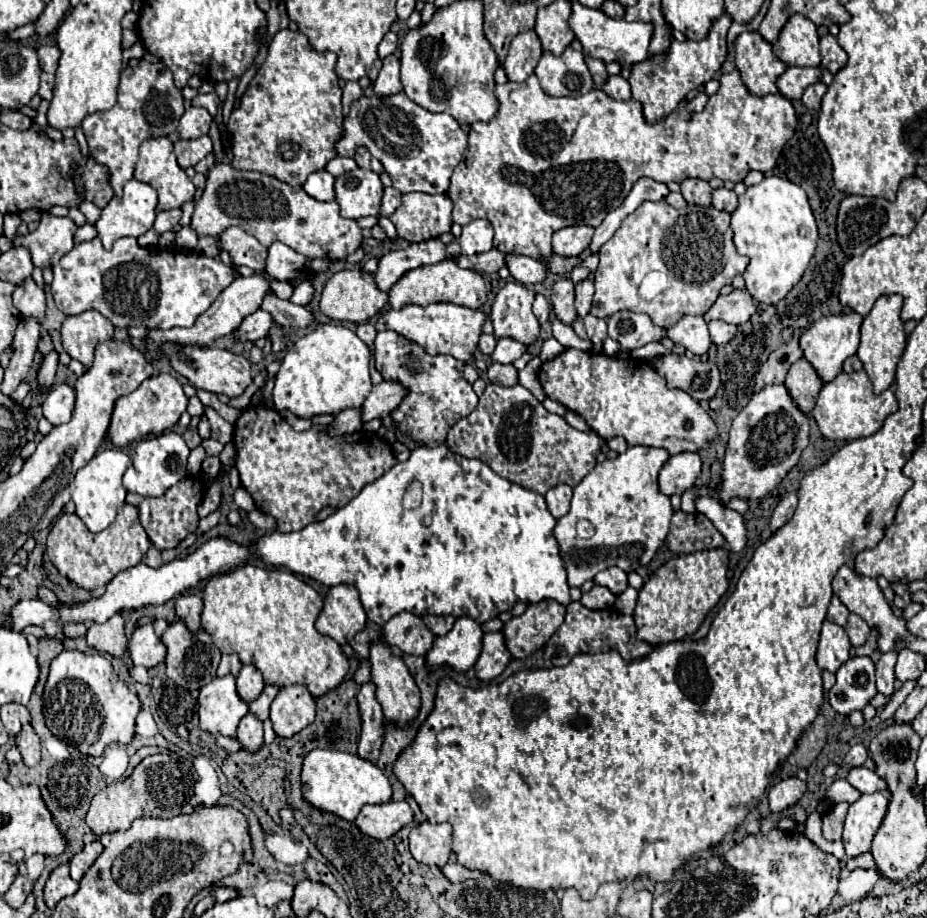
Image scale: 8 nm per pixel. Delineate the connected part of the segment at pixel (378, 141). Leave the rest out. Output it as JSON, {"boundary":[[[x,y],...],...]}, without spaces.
{"boundary":[[[404,92],[386,98],[376,94],[368,98],[362,94],[352,102],[334,150],[342,158],[354,158],[360,146],[366,146],[370,154],[382,162],[396,190],[404,194],[444,194],[466,150],[466,134],[450,114],[434,114],[412,102]]]}

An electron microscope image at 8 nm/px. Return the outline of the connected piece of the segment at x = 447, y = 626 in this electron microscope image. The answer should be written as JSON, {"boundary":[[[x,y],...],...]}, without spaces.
{"boundary":[[[430,614],[424,616],[424,624],[426,624],[436,636],[448,634],[448,632],[452,630],[454,622],[456,622],[454,616],[430,616]]]}

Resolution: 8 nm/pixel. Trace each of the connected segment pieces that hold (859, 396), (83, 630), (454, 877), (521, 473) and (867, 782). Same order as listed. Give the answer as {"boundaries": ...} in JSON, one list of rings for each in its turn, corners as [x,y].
{"boundaries":[[[[860,370],[852,374],[840,372],[832,382],[824,384],[810,416],[818,422],[818,428],[826,438],[846,442],[846,440],[856,440],[856,438],[866,438],[876,434],[882,428],[884,420],[896,410],[898,410],[898,402],[894,398],[894,392],[886,390],[876,396],[872,392],[872,382],[868,374]]],[[[65,623],[62,626],[62,631],[66,636],[80,637],[85,636],[87,633],[87,627],[83,623]]],[[[450,854],[450,860],[448,860],[446,866],[442,868],[442,874],[444,874],[450,882],[464,882],[464,880],[470,880],[470,878],[478,878],[482,872],[478,872],[478,870],[468,870],[468,868],[460,866],[460,862],[456,860],[456,856]]],[[[488,384],[476,410],[454,424],[454,428],[448,432],[446,438],[450,450],[456,454],[462,454],[466,458],[478,458],[486,462],[496,474],[502,478],[516,482],[524,488],[536,490],[540,494],[546,494],[556,484],[568,484],[576,486],[588,472],[596,466],[596,456],[600,452],[600,446],[604,440],[596,432],[580,432],[572,428],[562,416],[550,414],[530,390],[526,390],[522,384],[516,386],[500,386],[500,384]]],[[[858,766],[858,768],[850,768],[846,780],[856,788],[860,790],[862,794],[872,794],[872,792],[884,792],[886,790],[886,782],[874,772],[874,770],[868,770],[864,766]]]]}

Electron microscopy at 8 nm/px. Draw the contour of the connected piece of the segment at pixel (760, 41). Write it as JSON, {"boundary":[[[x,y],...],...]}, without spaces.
{"boundary":[[[742,32],[736,38],[734,46],[736,66],[748,90],[756,96],[776,94],[776,80],[788,68],[788,64],[774,56],[772,44],[766,42],[760,32]]]}

